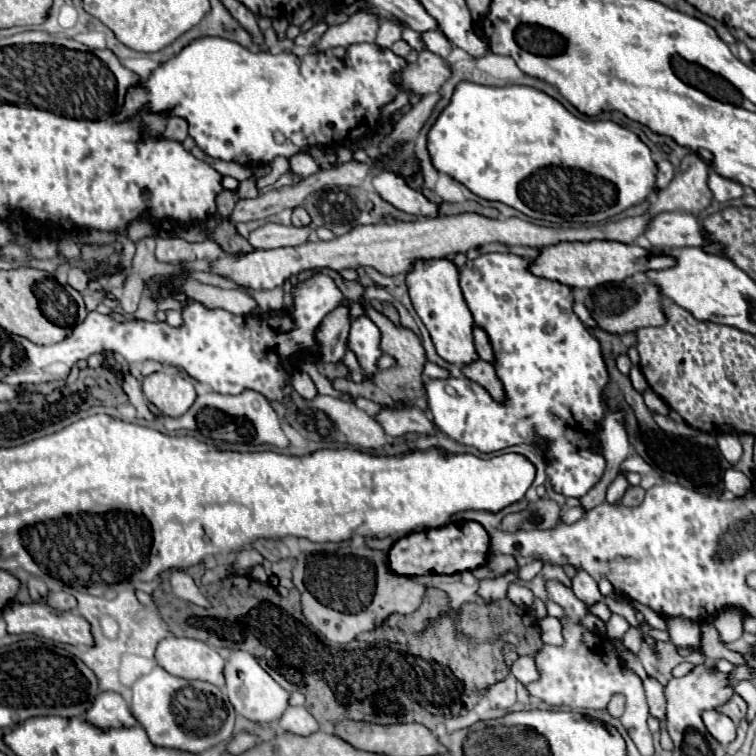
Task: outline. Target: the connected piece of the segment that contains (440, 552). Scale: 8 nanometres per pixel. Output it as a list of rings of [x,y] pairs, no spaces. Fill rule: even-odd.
[[[457,521],[451,525],[445,525],[443,529],[425,529],[417,533],[409,533],[393,543],[393,547],[387,553],[387,565],[391,573],[403,575],[403,577],[417,577],[425,573],[463,573],[471,571],[487,559],[487,531],[475,523],[475,521]]]

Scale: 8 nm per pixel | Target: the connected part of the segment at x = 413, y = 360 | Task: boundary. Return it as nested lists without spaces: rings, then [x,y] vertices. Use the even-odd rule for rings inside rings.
[[[339,283],[339,285],[349,285],[349,301],[361,303],[365,315],[379,327],[381,331],[381,351],[391,355],[395,359],[395,367],[385,369],[385,371],[377,371],[373,375],[365,375],[365,379],[361,383],[349,383],[349,393],[351,395],[363,395],[379,405],[397,405],[399,401],[407,401],[411,405],[417,405],[421,409],[425,409],[427,401],[425,401],[425,393],[423,393],[423,379],[421,379],[421,371],[423,371],[423,363],[425,363],[425,349],[419,341],[419,337],[407,329],[407,327],[399,327],[395,323],[391,323],[385,315],[381,315],[379,311],[375,311],[367,299],[363,297],[363,287],[361,283]]]

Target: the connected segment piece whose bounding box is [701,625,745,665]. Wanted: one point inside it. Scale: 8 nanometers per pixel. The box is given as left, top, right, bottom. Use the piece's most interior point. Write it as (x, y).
(713, 648)

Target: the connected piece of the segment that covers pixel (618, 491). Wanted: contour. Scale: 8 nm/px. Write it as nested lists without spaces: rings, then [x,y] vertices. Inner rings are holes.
[[[619,475],[607,489],[607,503],[619,503],[619,499],[625,493],[625,489],[627,489],[627,481],[625,481],[623,475]]]

